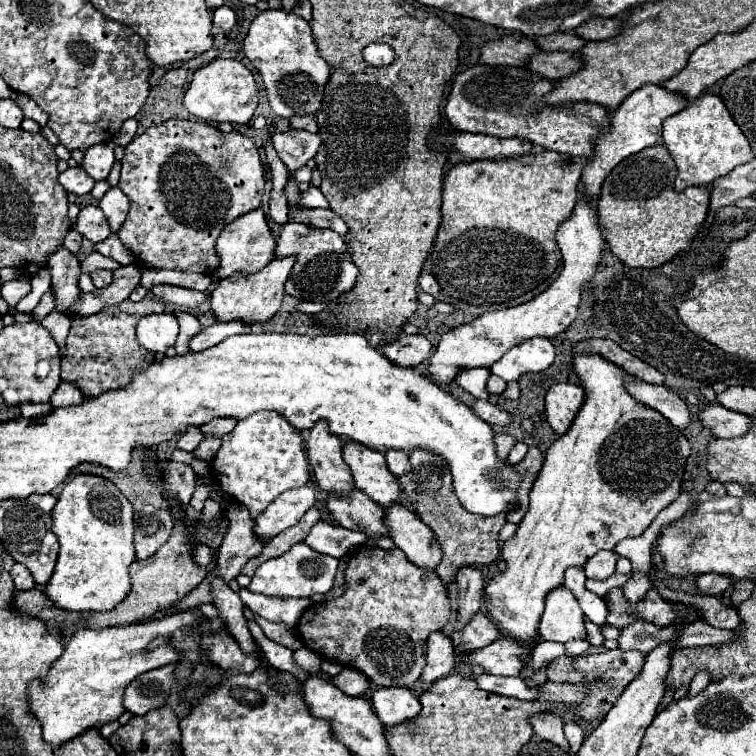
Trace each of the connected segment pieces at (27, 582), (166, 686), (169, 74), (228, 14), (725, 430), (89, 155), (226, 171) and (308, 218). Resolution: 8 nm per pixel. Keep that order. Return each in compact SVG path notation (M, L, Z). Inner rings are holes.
M17 562L13 564L11 578L13 578L17 590L31 590L31 588L35 588L35 580L33 580L31 572L23 564L17 564Z
M167 664L163 668L149 670L137 676L125 688L125 708L131 714L143 716L151 710L165 706L165 698L169 696L175 682L175 666L177 664Z
M171 68L165 72L165 80L171 82L173 86L183 86L187 78L187 70L185 68Z
M221 6L221 8L217 8L213 12L213 26L217 30L223 30L223 32L231 30L235 26L235 20L237 20L235 18L235 12L229 6Z
M717 402L705 406L703 412L699 414L699 418L707 428L711 428L711 432L717 438L737 438L737 436L749 432L749 428L753 424L751 416L727 410Z
M105 142L105 144L93 144L87 148L81 168L93 176L95 180L105 180L111 172L111 166L115 162L115 154L113 154L113 142Z
M167 120L159 126L151 126L127 144L121 164L117 186L129 198L131 208L117 236L135 256L135 264L149 270L213 274L219 264L215 242L221 228L237 216L259 208L265 188L265 168L253 140L239 132L223 134L215 124L205 122Z
M291 208L289 210L289 220L303 222L313 228L329 228L335 230L341 236L349 234L349 226L333 212L333 210L323 210L323 208Z

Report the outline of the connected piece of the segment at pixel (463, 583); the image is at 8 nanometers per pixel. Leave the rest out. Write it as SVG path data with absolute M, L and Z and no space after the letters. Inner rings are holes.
M465 566L457 572L457 606L459 606L457 610L459 622L455 624L457 628L461 628L473 614L479 612L483 586L485 586L485 580L479 568Z

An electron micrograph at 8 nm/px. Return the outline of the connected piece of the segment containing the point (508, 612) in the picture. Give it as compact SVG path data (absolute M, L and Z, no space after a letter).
M571 352L571 362L567 368L579 378L579 384L585 390L583 406L579 408L569 430L549 446L543 468L529 492L529 510L515 536L503 544L501 554L507 568L499 572L485 588L487 614L499 630L515 638L527 650L529 656L521 676L529 676L537 686L547 682L547 670L541 668L533 672L533 668L529 668L529 660L533 648L539 644L539 622L547 594L565 584L567 568L581 568L599 550L613 550L619 540L639 536L653 522L653 518L679 496L685 464L691 452L691 446L681 430L673 428L669 420L665 420L659 412L653 412L653 408L645 408L645 404L637 404L637 400L629 396L625 380L633 376L627 370L609 362L601 354L577 352Z

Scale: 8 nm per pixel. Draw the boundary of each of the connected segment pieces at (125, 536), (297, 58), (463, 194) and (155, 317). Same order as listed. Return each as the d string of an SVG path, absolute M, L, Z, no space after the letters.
M75 474L59 494L59 500L51 512L51 530L59 538L59 558L51 580L45 586L45 594L61 608L67 610L111 610L129 594L129 564L135 560L133 548L133 506L121 494L121 490L107 478L95 474Z
M265 10L251 22L243 40L243 52L259 70L269 94L269 104L277 116L291 118L319 112L333 68L321 58L309 22L283 10Z
M543 150L537 154L523 154L517 158L507 158L507 160L477 160L477 162L461 162L455 164L449 174L447 180L443 184L443 204L441 204L441 226L435 238L435 246L433 246L433 254L429 258L431 262L431 272L437 278L439 286L445 290L447 296L455 298L455 300L463 300L469 304L495 304L495 302L507 302L511 298L517 298L521 294L525 294L527 290L539 286L543 280L547 280L559 266L561 260L561 252L559 246L555 242L555 232L559 228L559 224L565 220L565 216L571 214L575 202L577 202L577 184L581 178L581 170L585 166L587 160L581 160L579 156L567 156L567 154L557 154L551 150Z
M161 312L161 314L149 314L137 324L137 340L139 344L149 352L165 352L171 348L177 340L179 324L175 314Z

